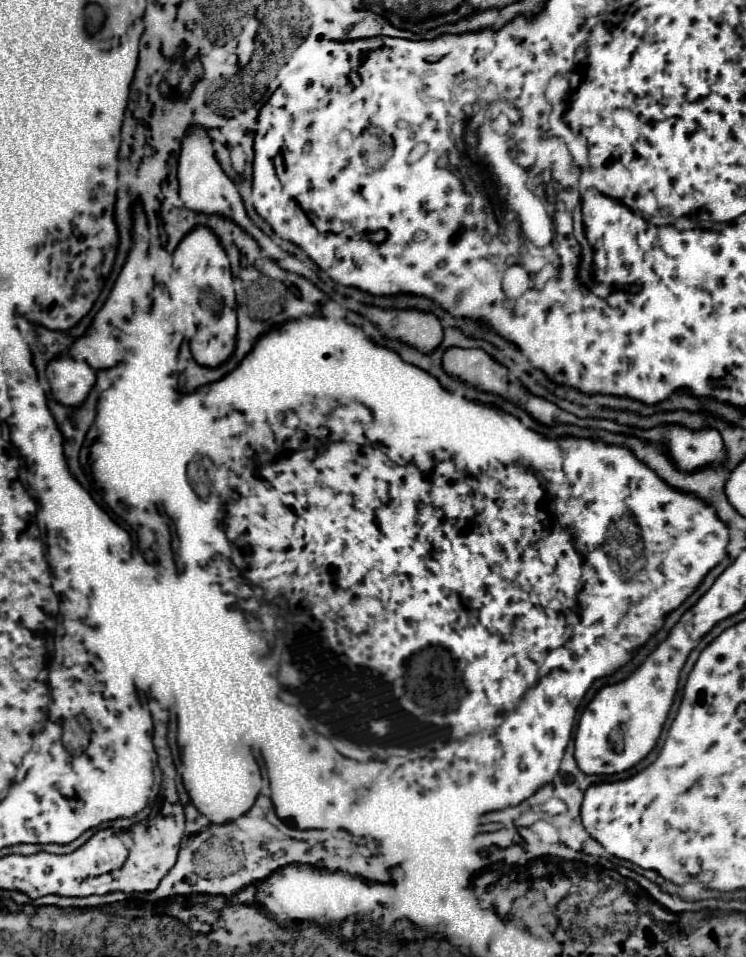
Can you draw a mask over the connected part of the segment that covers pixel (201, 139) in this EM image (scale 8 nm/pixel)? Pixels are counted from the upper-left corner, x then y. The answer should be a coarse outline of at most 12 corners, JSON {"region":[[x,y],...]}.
{"region":[[190,126],[178,158],[190,210],[232,218],[246,230],[238,188],[212,138]]}

